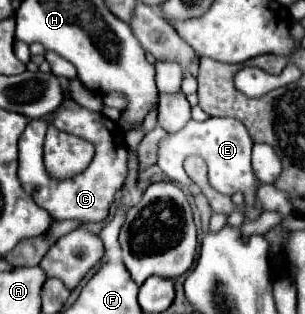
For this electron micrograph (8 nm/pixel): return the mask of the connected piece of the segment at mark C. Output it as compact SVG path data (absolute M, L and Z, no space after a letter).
M74 100L62 102L62 106L56 110L56 118L52 124L62 132L82 136L84 140L92 142L96 146L94 160L82 174L78 174L70 180L62 180L62 182L52 180L46 174L46 168L42 166L42 144L44 144L48 124L44 120L32 120L26 126L26 130L22 132L20 144L18 144L18 148L20 148L18 178L22 182L22 188L34 198L34 202L38 206L48 210L52 214L52 218L56 218L56 220L74 218L80 222L102 222L108 216L116 190L124 184L124 180L128 176L128 148L120 134L118 124L112 122L110 118L106 118L104 114L82 108Z

